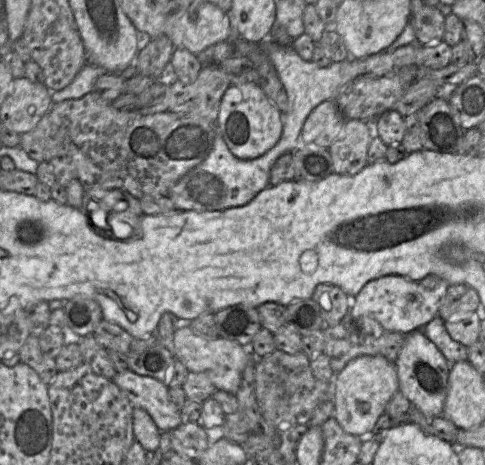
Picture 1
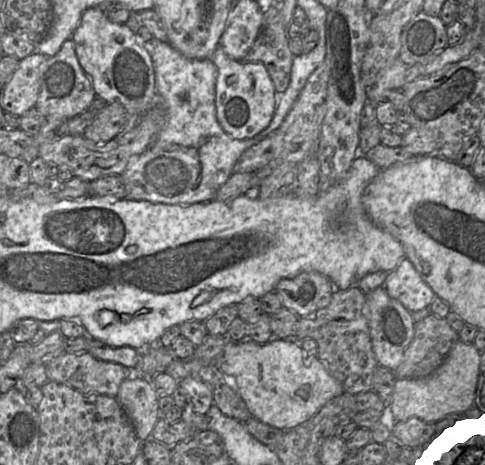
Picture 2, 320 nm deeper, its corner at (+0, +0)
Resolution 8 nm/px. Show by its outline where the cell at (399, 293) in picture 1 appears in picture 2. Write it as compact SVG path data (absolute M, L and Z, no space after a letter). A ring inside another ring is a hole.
M406 257L388 274L382 287L411 313L429 308L436 297Z

